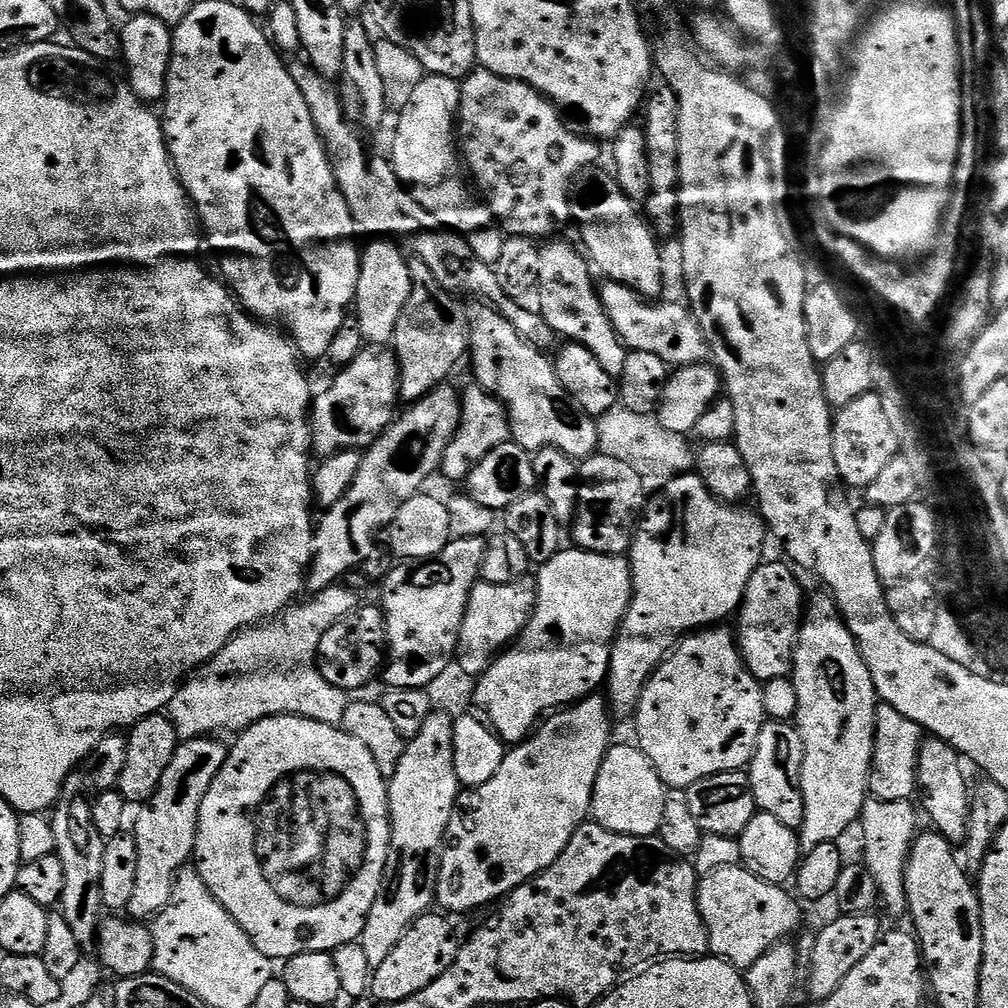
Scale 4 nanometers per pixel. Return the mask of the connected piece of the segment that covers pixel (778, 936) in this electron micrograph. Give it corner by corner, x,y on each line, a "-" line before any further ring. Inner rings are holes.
743,866
714,870
714,874
703,877
696,889
696,901
708,931
711,955
746,970
758,962
758,958
762,958
768,948
787,941
791,937
788,935
801,927
801,905
797,897
786,889
758,878

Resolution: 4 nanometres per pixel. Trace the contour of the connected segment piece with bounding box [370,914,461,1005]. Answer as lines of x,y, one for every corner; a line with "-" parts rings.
447,915
419,916
412,925
402,934
398,946
390,950
386,962
375,968
372,974
370,996
373,1001
381,1005
386,1002
402,1002
402,998
410,998
410,994
418,994
418,990
426,990
434,978
438,978
454,962
460,953
461,941
456,940
456,932

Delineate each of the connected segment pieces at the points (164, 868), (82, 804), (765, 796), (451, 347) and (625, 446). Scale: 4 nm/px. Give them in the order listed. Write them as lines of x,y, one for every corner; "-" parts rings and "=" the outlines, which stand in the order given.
199,736
193,740
185,740
177,743
174,758
170,758
170,766
166,766
166,770
162,774
162,782
158,782
158,786
154,790
152,797
137,811
141,811
136,816
136,829
134,829
136,845
138,846
138,878
134,881
134,894
130,897
130,902
126,909
127,915
131,917
133,921
147,921
149,918
155,917
157,912
161,912
163,908
166,907
170,902
170,894
172,893
172,887
176,881
176,876
179,874
180,869
185,867
185,865
193,859
196,851
196,835
198,834
198,818
202,810
202,798
206,798
206,790
210,790
210,782
214,782
214,778
218,778
218,770
222,770
222,766
228,757
229,745
227,743
223,744
220,740
223,739
213,738
212,736
=
73,774
64,783
50,819
56,843
54,855
62,862
64,875
64,893
60,896
59,907
66,922
70,922
70,930
74,930
74,938
78,938
82,946
88,946
96,939
105,911
102,902
102,854
106,841
102,834
98,834
98,826
94,826
92,805
87,799
84,801
80,793
78,776
=
768,722
758,734
756,752
752,756
748,781
752,784
752,793
756,807
766,814
774,814
782,826
800,829
804,824
804,799
800,789
800,771
804,761
804,751
800,734
788,722
=
412,258
408,260
408,269
410,270
410,278
412,279
412,289
410,290
410,298
406,302
406,306
402,310
402,316
398,318
398,326
394,330
394,338
392,339
391,347
394,349
396,364
400,367
400,378
398,381
398,396
401,401
415,402
422,399
426,394
430,394
439,384
445,383
449,379
448,375
455,370
460,364
460,359
465,359
468,352
468,314
465,305
460,305
459,299
453,298
434,278
434,274
430,270
430,266
426,266
426,262
=
623,406
611,408
597,419
599,442
597,447
601,455
625,462
641,479
647,495
663,491
675,477
687,473
694,464
694,452
691,452
685,435
675,434
662,426
653,415
638,415

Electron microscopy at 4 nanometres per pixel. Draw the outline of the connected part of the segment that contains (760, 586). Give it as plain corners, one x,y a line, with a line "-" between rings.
762,562
754,570
746,586
744,603
738,609
740,625
734,628
740,657
744,659
750,674
754,674
754,678
761,682
777,680
791,673
796,639
800,636
800,625
806,615
804,592
791,572
793,569
787,563
768,563

